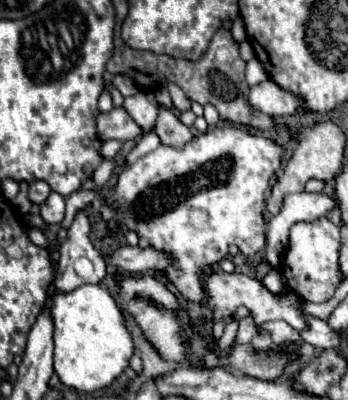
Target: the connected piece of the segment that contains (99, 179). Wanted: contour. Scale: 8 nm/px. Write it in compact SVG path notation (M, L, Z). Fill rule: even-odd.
M104 159L102 164L95 170L92 177L96 186L100 188L103 187L114 174L113 171L115 167L117 167L117 164L114 160Z

